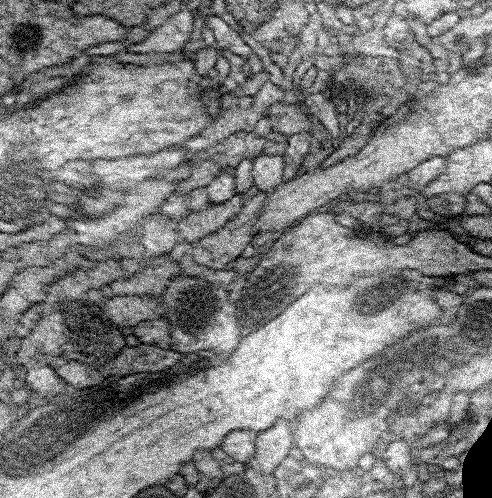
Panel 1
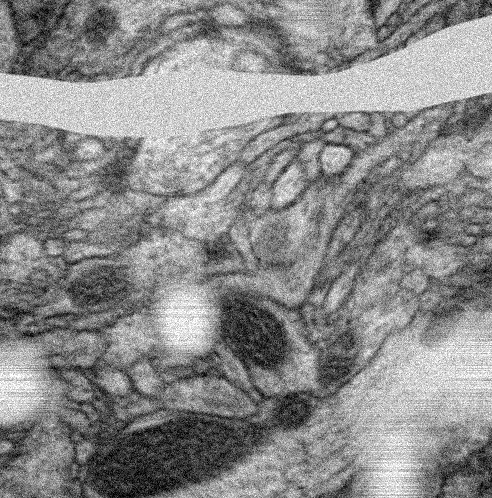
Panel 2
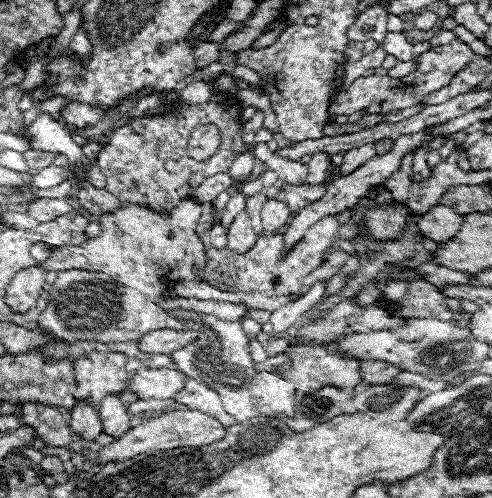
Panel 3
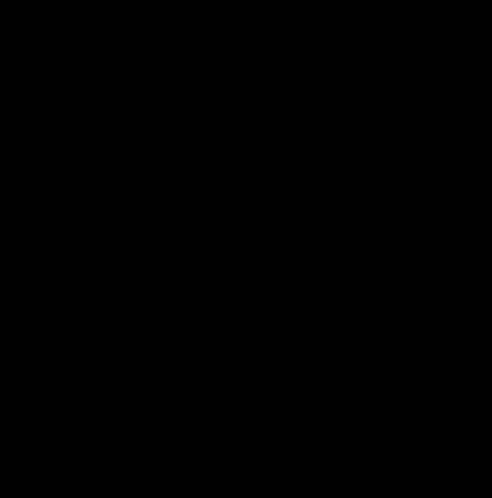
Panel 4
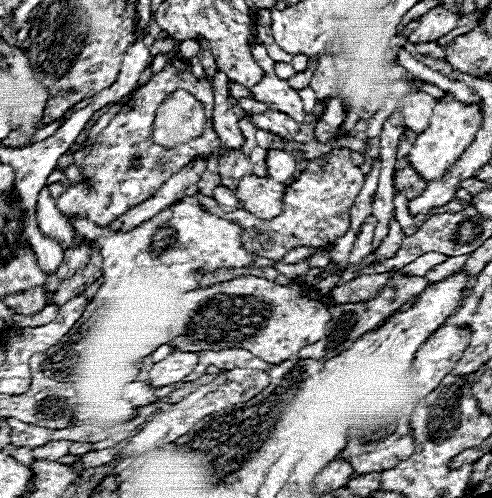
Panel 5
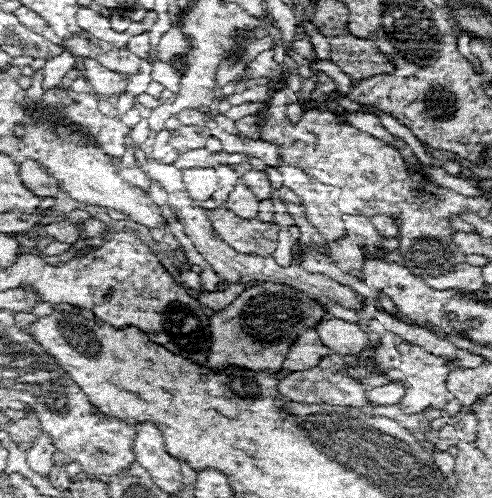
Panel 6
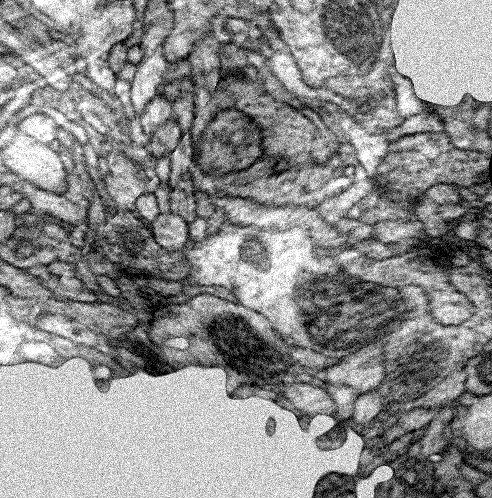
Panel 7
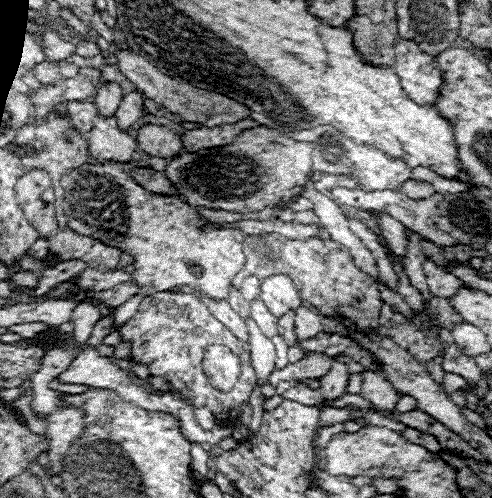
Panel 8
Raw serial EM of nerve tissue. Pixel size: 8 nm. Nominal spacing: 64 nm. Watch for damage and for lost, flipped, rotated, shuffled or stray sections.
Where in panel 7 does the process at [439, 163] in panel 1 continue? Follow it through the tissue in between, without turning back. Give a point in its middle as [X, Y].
[40, 127]

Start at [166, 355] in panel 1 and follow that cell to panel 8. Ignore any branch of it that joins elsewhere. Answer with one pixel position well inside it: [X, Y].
[210, 108]

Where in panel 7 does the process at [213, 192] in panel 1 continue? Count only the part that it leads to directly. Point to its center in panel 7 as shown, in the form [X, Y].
[169, 232]

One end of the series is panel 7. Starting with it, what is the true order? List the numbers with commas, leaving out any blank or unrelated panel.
7, 5, 8, 3, 2, 6, 1

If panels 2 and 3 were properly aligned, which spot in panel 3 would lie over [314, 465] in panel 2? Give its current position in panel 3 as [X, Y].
[276, 495]

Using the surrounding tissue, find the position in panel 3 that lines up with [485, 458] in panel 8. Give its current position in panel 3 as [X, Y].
[475, 104]

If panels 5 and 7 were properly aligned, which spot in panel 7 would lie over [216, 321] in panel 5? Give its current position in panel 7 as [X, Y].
[244, 346]

